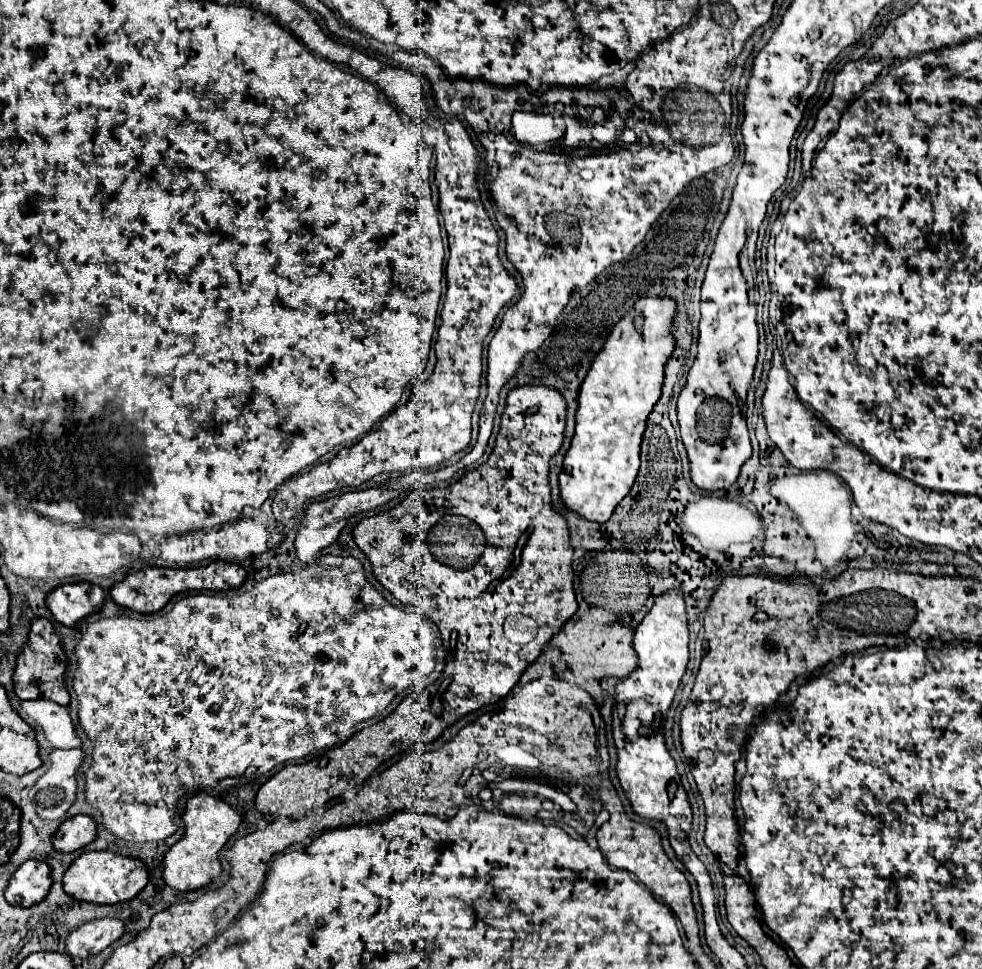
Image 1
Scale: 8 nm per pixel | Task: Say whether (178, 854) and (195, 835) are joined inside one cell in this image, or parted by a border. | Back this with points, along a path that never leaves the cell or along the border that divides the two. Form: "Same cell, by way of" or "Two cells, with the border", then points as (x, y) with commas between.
Same cell, by way of (184, 843)

